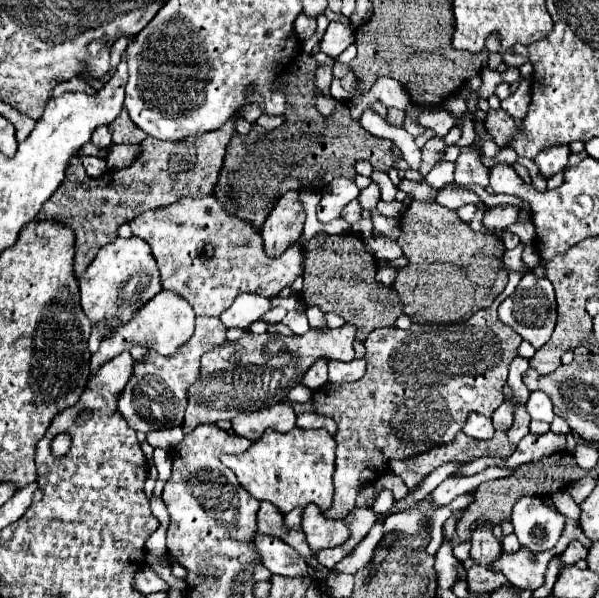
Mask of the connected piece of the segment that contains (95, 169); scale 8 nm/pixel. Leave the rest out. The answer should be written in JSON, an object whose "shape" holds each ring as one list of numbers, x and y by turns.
{"shape":[[84,157,82,165,90,177,100,177,106,173,106,161,102,157]]}

